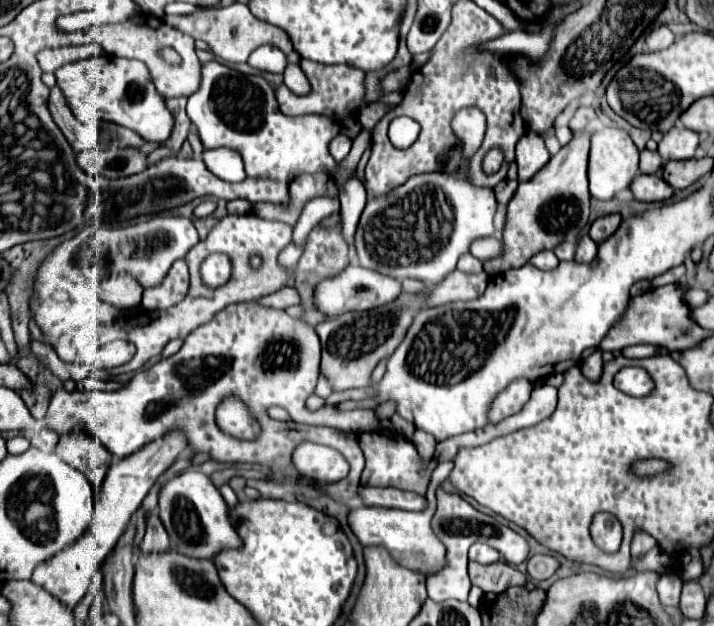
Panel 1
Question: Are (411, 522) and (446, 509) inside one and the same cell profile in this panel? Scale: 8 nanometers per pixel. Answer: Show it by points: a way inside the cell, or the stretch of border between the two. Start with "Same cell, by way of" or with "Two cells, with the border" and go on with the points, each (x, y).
Two cells, with the border (446, 552), (444, 543), (441, 543), (441, 540), (432, 530), (432, 518), (437, 511), (437, 489), (439, 486), (443, 486)

